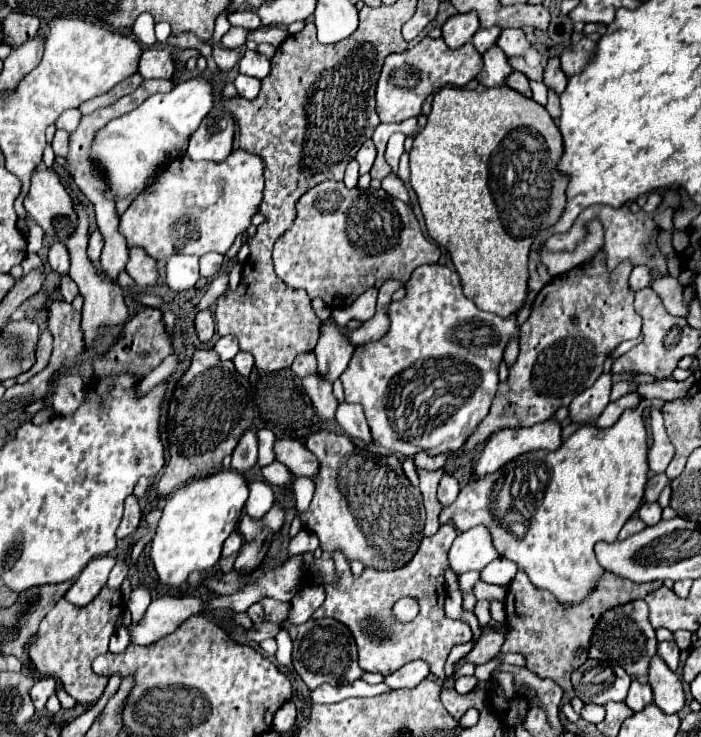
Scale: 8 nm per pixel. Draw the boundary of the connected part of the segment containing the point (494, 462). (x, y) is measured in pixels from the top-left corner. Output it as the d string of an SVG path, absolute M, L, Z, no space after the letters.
M558 420L536 424L532 428L502 428L494 432L482 450L482 456L474 468L474 476L484 476L488 472L500 470L506 462L530 450L558 450L562 446L562 426Z

